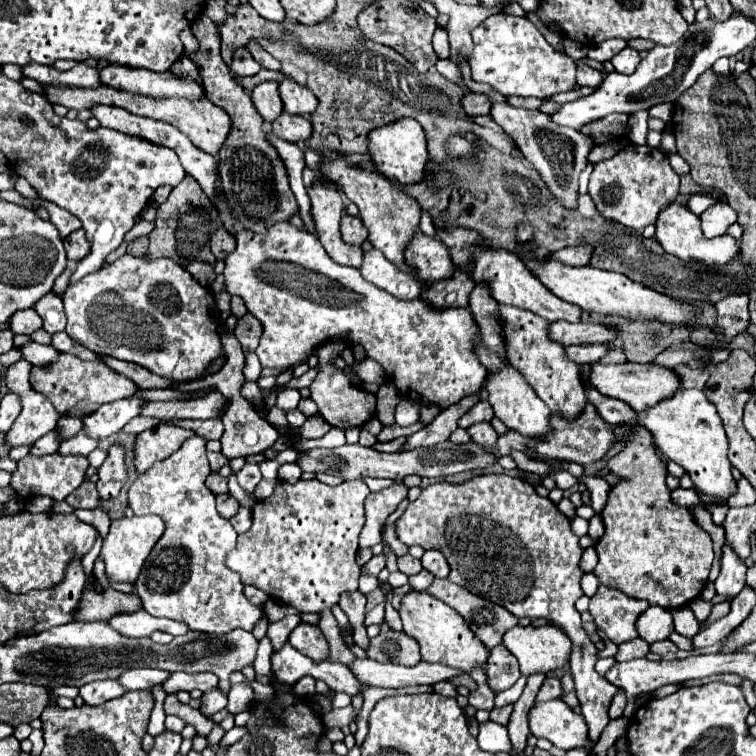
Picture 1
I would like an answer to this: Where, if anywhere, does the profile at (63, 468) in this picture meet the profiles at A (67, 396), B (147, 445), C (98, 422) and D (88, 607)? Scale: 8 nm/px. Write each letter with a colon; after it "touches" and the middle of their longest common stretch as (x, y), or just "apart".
A: apart
B: apart
C: apart
D: apart

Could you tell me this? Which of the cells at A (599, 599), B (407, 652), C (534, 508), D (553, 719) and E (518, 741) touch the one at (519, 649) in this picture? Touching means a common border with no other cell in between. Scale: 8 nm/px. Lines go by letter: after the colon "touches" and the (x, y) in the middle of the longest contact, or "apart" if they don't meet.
A: apart
B: apart
C: touches (568, 637)
D: apart
E: touches (537, 672)

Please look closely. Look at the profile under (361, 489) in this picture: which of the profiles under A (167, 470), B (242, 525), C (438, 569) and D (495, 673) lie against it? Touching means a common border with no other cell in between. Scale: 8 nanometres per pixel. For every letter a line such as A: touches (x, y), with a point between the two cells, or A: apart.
A: touches (228, 566)
B: touches (250, 523)
C: apart
D: apart

